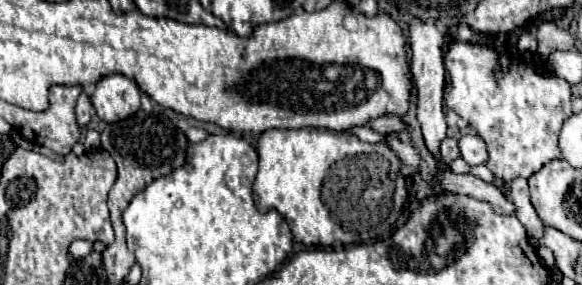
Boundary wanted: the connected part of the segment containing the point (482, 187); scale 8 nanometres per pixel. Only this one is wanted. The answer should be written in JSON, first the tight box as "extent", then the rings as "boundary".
{"extent":[435,166,515,214],"boundary":[[[441,166],[437,170],[437,176],[435,176],[435,182],[443,188],[443,190],[449,190],[449,192],[457,192],[457,194],[469,194],[477,200],[485,200],[489,202],[495,212],[499,214],[511,214],[515,212],[515,206],[511,200],[507,200],[503,196],[503,192],[499,192],[497,186],[493,184],[487,184],[479,178],[475,178],[473,174],[455,174],[451,168],[445,168]]]}

